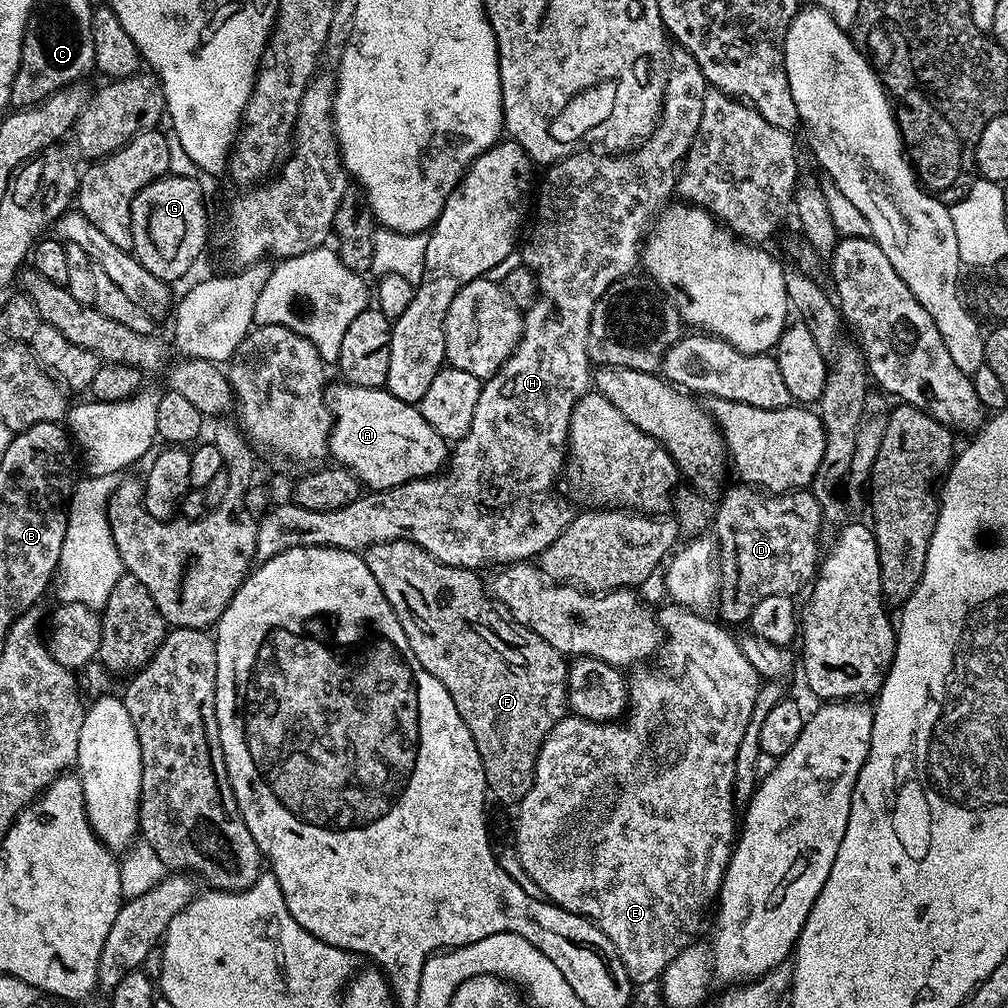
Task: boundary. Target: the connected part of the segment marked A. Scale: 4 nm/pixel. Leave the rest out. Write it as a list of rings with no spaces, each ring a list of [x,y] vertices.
[[[338,382],[325,389],[333,416],[328,452],[341,467],[355,473],[367,489],[388,491],[406,481],[429,479],[449,463],[449,441],[426,422],[417,405],[390,394],[386,388]]]

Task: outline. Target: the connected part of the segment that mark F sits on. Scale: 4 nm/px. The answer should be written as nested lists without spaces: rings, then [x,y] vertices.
[[[407,538],[385,540],[382,544],[370,544],[363,553],[363,557],[368,563],[370,574],[374,574],[378,586],[384,591],[384,597],[395,607],[397,616],[401,618],[407,617],[407,612],[412,615],[412,620],[410,618],[404,620],[404,628],[408,631],[408,641],[412,644],[412,649],[418,658],[418,662],[422,662],[424,669],[430,674],[434,674],[434,678],[438,678],[438,682],[442,682],[442,686],[446,686],[446,690],[450,694],[450,698],[454,702],[462,722],[470,730],[470,734],[474,738],[474,746],[482,758],[484,777],[488,783],[488,792],[491,795],[496,795],[504,804],[515,805],[528,793],[530,786],[534,782],[536,777],[536,759],[540,753],[540,748],[544,744],[544,740],[548,737],[548,732],[556,723],[564,719],[566,709],[569,707],[568,666],[566,665],[565,657],[558,650],[554,650],[554,646],[547,644],[538,634],[534,634],[534,630],[530,630],[525,624],[515,620],[512,616],[512,611],[505,604],[501,604],[499,600],[489,595],[486,591],[485,581],[483,584],[480,581],[479,574],[476,573],[478,571],[473,570],[471,567],[444,565],[442,561],[435,560],[427,550],[413,544]]]

